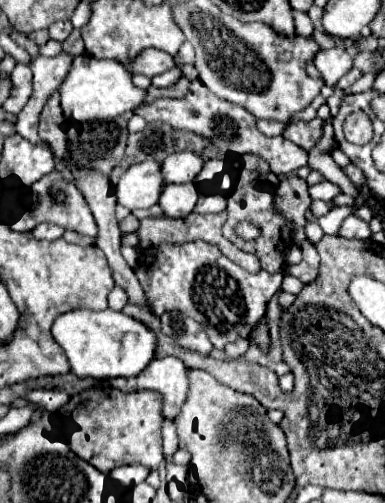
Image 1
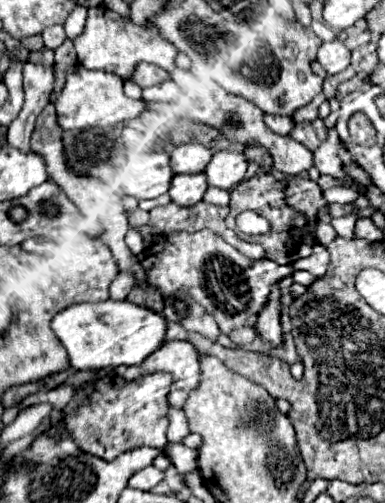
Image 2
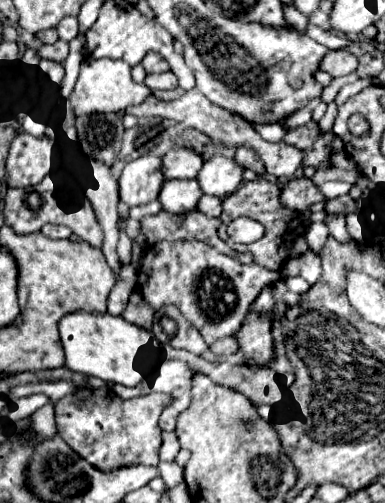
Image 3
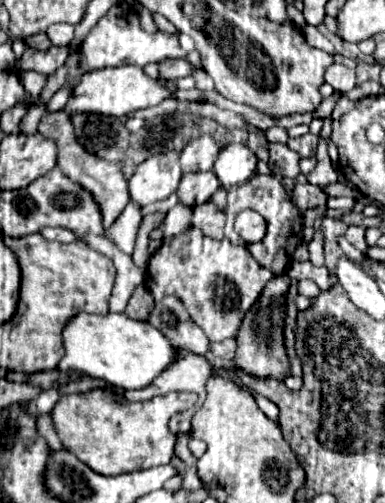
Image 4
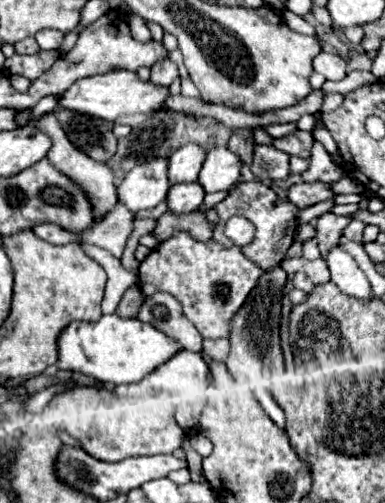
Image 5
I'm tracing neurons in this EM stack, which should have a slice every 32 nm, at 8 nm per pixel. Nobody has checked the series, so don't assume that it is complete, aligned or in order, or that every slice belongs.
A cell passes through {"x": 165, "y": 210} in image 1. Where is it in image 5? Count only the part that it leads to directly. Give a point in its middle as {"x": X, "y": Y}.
{"x": 183, "y": 200}

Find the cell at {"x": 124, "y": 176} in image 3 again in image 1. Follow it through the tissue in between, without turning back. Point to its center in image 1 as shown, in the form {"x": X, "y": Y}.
{"x": 141, "y": 187}

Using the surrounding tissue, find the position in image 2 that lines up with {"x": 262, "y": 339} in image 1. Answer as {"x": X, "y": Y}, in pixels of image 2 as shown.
{"x": 271, "y": 326}

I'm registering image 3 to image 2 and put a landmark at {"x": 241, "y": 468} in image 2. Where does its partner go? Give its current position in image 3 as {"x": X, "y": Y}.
{"x": 222, "y": 478}

